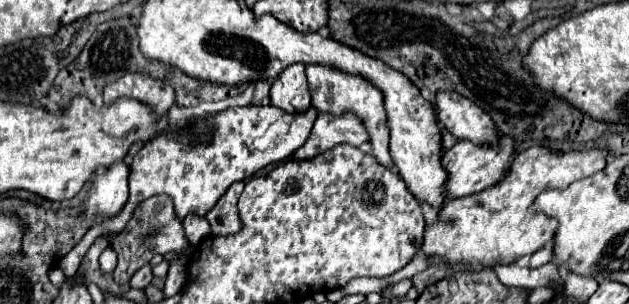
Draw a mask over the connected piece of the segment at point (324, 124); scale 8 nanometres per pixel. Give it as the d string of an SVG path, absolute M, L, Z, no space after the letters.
M319 114L307 142L299 150L295 150L291 158L315 158L337 144L359 146L367 142L367 138L369 136L365 132L365 126L357 116L343 114L331 118L331 114Z

